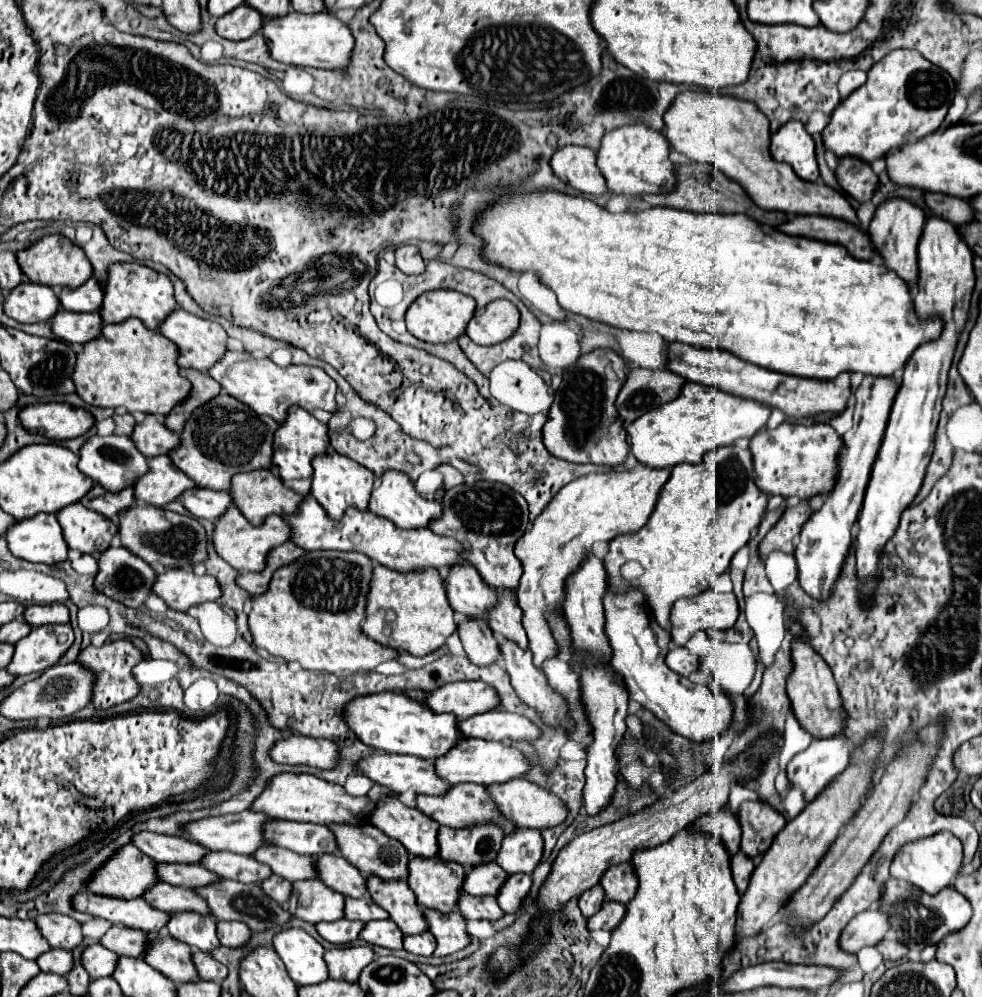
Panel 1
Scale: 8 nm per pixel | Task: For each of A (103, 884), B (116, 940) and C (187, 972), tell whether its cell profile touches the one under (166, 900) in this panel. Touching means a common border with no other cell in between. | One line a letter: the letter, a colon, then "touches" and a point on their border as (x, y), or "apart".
A: touches (150, 889)
B: apart
C: apart

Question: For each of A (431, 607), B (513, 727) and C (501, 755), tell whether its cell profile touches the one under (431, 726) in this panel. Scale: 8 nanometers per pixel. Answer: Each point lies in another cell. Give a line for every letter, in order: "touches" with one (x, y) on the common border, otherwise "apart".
A: apart
B: touches (458, 730)
C: touches (450, 749)

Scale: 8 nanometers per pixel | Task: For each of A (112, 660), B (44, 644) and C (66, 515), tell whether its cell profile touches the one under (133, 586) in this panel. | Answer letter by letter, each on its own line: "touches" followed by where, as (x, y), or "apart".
A: apart
B: apart
C: touches (105, 550)

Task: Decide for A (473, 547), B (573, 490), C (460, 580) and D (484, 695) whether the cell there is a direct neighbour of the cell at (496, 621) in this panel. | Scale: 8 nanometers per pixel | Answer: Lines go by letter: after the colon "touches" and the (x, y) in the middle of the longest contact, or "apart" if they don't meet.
A: touches (507, 588)
B: touches (522, 620)
C: touches (493, 604)
D: apart

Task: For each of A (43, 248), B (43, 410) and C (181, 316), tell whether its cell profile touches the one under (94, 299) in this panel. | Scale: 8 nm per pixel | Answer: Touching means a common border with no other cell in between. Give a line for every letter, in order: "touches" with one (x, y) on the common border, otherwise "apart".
A: touches (74, 287)
B: apart
C: apart

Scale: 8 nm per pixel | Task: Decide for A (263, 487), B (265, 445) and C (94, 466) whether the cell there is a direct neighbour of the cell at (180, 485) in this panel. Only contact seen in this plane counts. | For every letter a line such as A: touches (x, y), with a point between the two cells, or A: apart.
A: apart
B: touches (181, 470)
C: touches (141, 475)

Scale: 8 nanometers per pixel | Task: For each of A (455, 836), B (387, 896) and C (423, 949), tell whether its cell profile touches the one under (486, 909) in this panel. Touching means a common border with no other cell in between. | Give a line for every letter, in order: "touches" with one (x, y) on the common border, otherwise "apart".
A: apart
B: apart
C: apart

